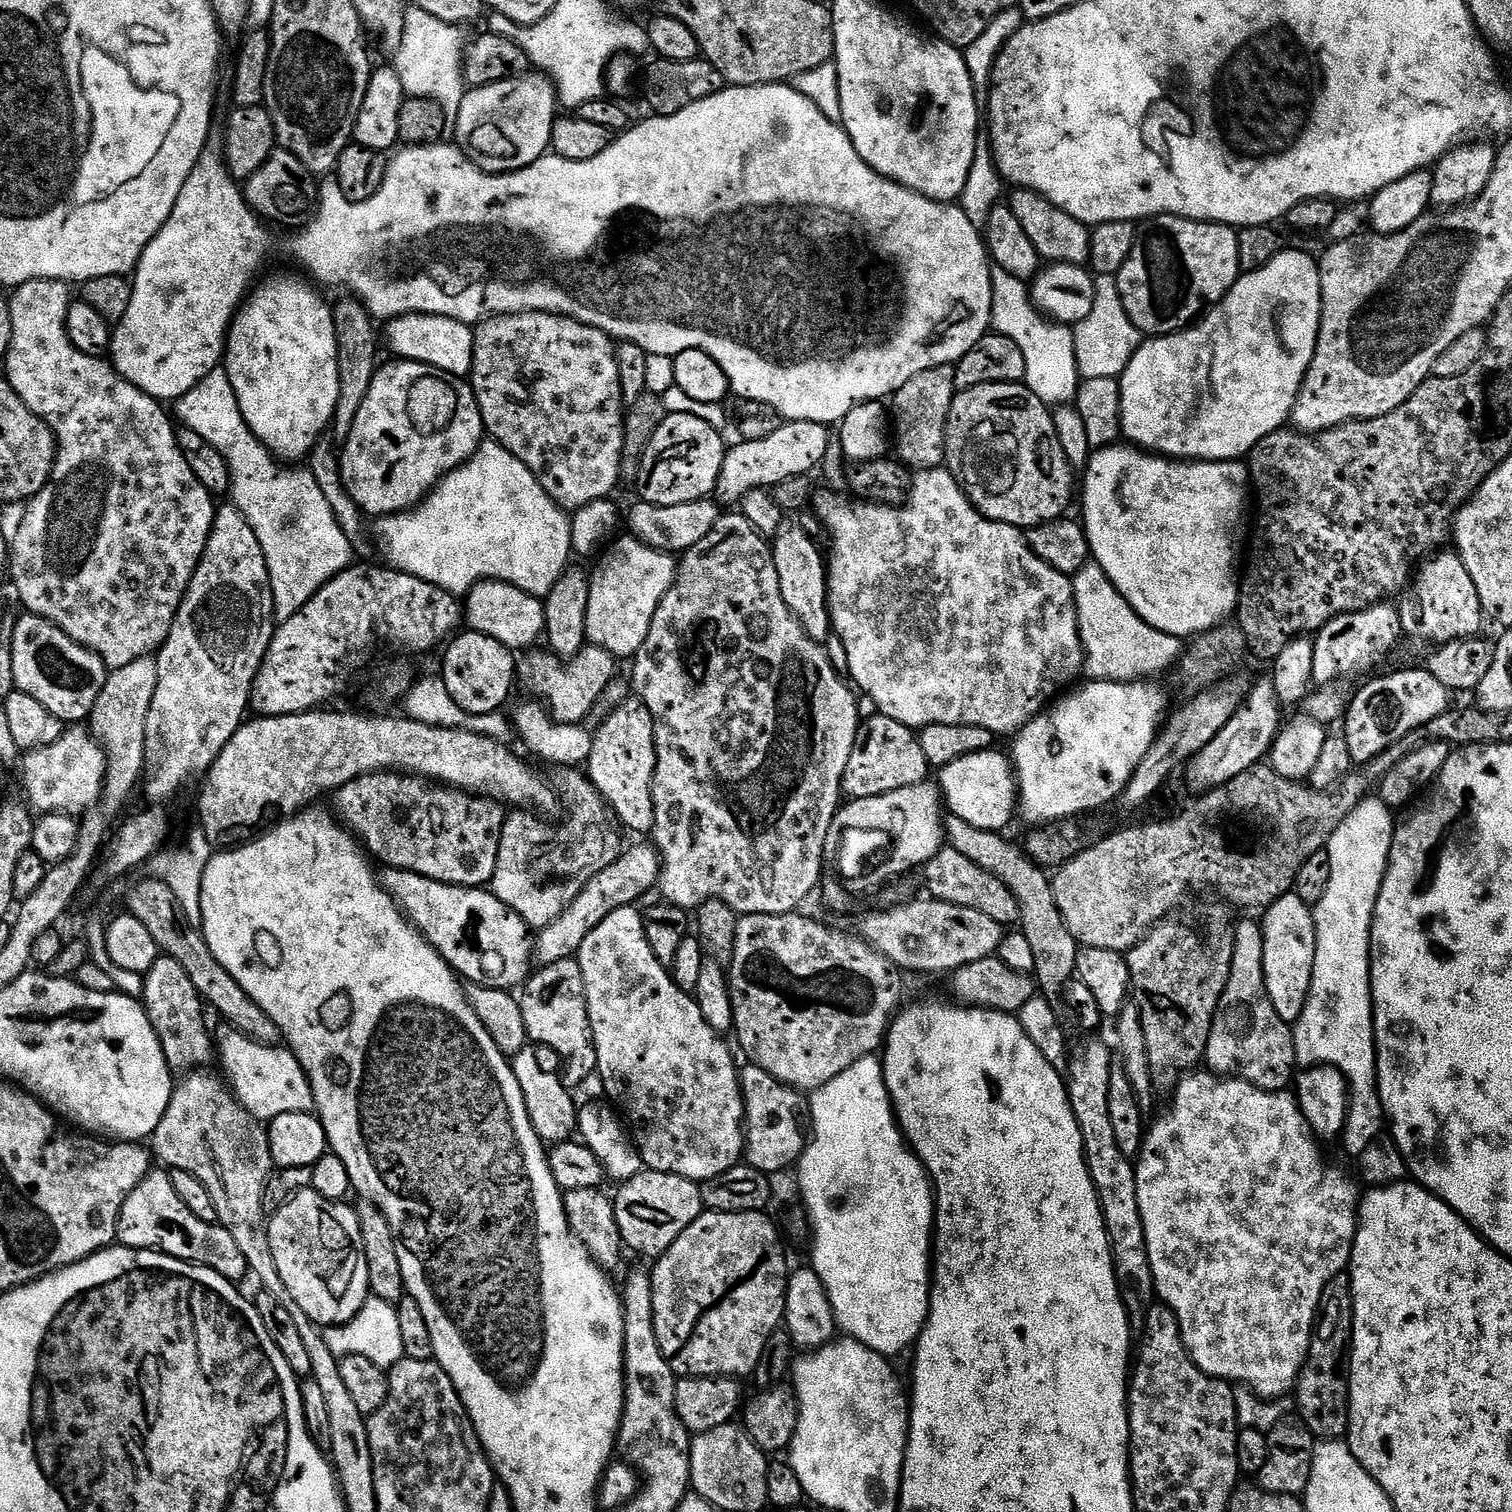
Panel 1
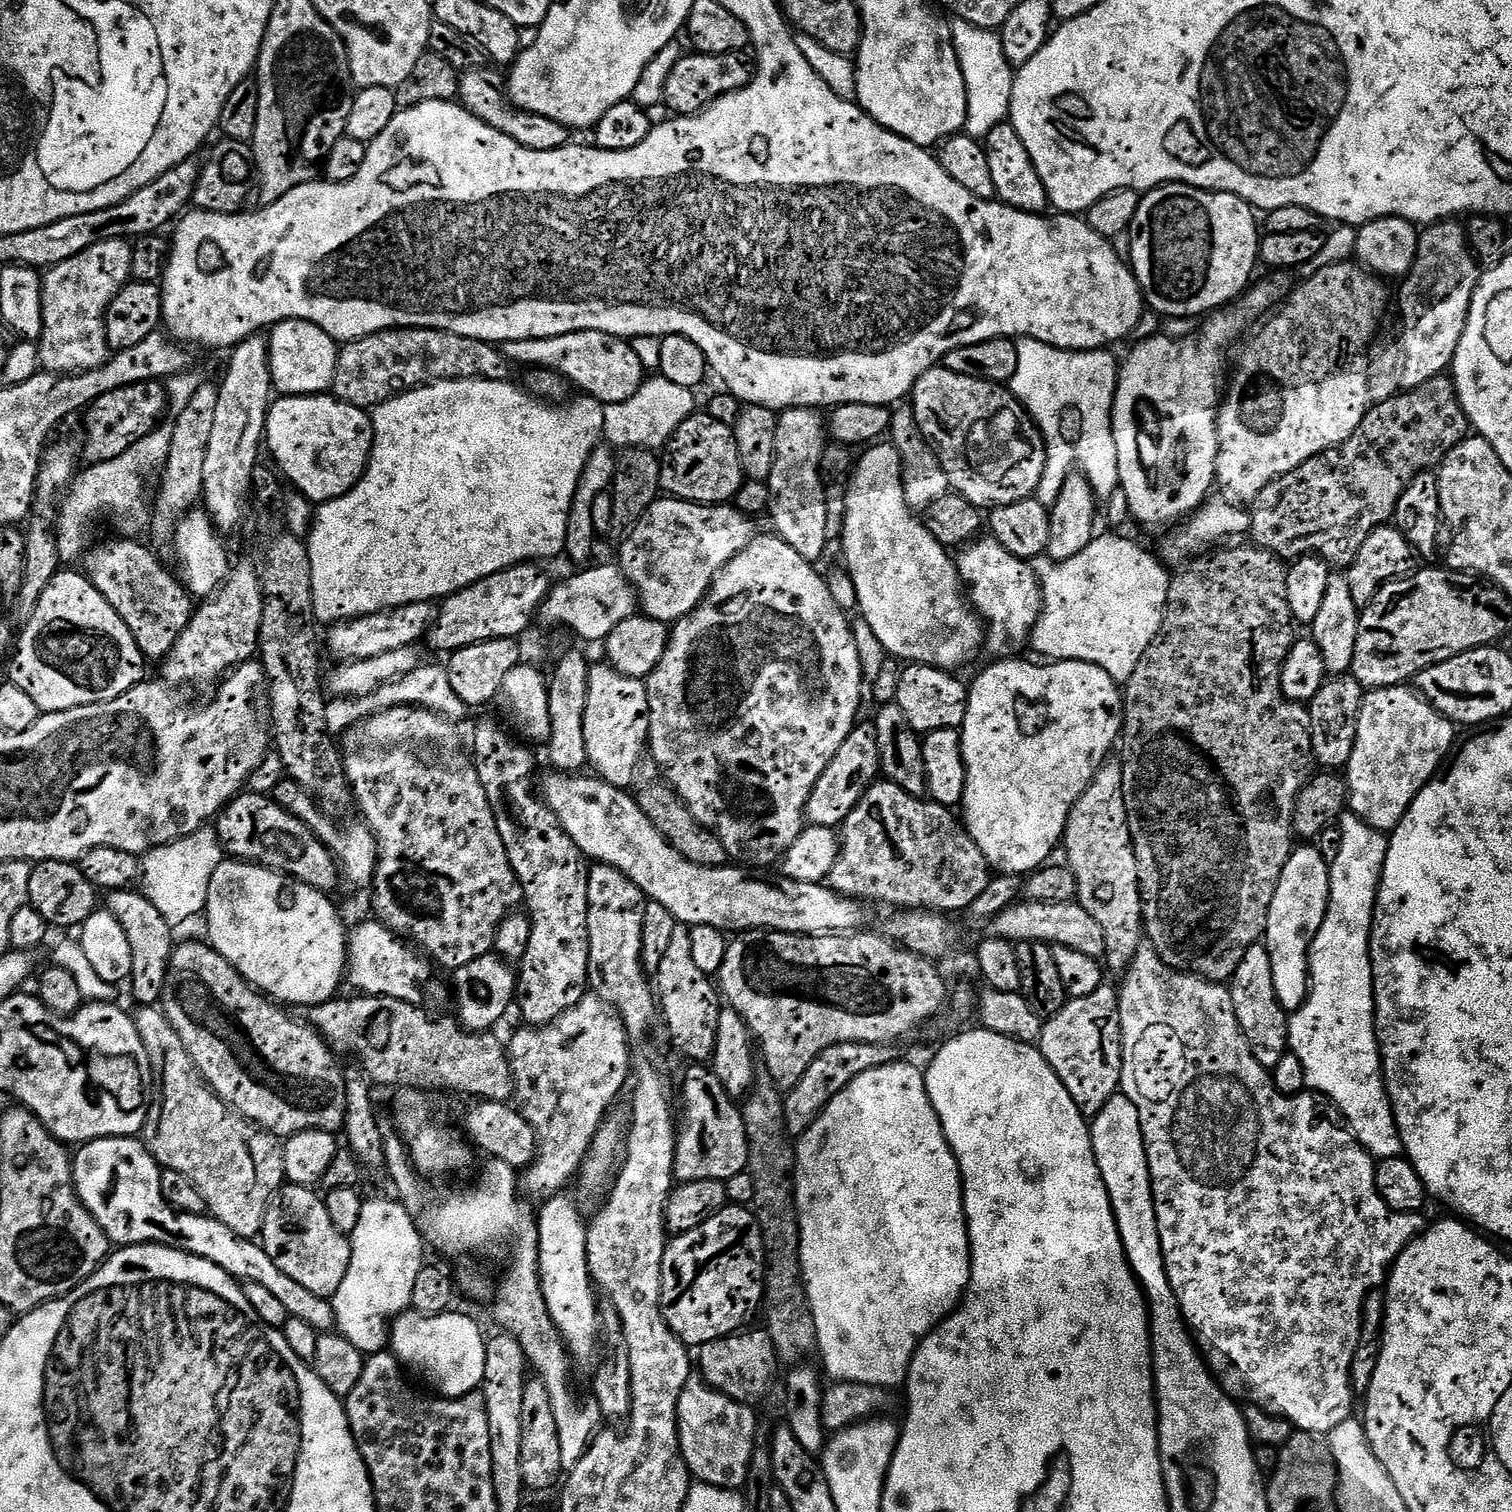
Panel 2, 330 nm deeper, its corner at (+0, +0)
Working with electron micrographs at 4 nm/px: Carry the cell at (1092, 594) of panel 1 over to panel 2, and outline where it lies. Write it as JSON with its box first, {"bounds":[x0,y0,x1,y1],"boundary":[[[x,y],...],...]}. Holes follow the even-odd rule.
{"bounds":[1030,534,1170,682],"boundary":[[[1124,534],[1108,535],[1112,536],[1097,535],[1086,546],[1086,550],[1082,550],[1082,554],[1074,554],[1074,558],[1057,562],[1048,559],[1047,555],[1036,557],[1034,567],[1036,578],[1040,581],[1042,603],[1040,616],[1032,628],[1030,644],[1049,661],[1090,662],[1106,670],[1110,678],[1126,682],[1130,674],[1134,674],[1138,662],[1142,662],[1142,654],[1146,654],[1150,642],[1154,642],[1160,632],[1170,590],[1170,572],[1155,555],[1152,557],[1134,541],[1120,536]]]}

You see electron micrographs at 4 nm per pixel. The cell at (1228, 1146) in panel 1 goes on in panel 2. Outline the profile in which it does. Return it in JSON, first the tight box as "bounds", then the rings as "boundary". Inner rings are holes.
{"bounds":[1118,946,1426,1434],"boundary":[[[1150,946],[1137,949],[1132,963],[1122,973],[1122,979],[1124,981],[1118,984],[1120,1038],[1124,1058],[1120,1088],[1123,1096],[1130,1098],[1138,1110],[1150,1166],[1152,1197],[1164,1255],[1164,1273],[1169,1278],[1169,1286],[1176,1295],[1188,1330],[1209,1372],[1219,1380],[1221,1388],[1233,1400],[1261,1408],[1272,1416],[1280,1416],[1293,1429],[1301,1432],[1326,1434],[1353,1415],[1354,1393],[1350,1370],[1356,1347],[1361,1342],[1360,1315],[1364,1299],[1387,1281],[1392,1263],[1400,1251],[1424,1231],[1426,1220],[1415,1212],[1389,1210],[1376,1189],[1376,1164],[1373,1157],[1364,1151],[1364,1147],[1347,1127],[1339,1123],[1336,1125],[1328,1117],[1327,1110],[1323,1108],[1325,1105],[1315,1095],[1283,1096],[1276,1089],[1275,1082],[1268,1077],[1271,1076],[1269,1069],[1256,1061],[1246,1038],[1240,1032],[1231,991],[1223,983],[1168,968]]]}

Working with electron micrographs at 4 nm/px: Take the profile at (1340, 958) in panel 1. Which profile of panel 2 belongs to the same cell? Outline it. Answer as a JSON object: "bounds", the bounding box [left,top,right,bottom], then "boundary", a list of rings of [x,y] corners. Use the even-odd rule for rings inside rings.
{"bounds":[1288,814,1404,1161],"boundary":[[[1351,814],[1341,815],[1338,826],[1342,830],[1342,847],[1338,849],[1338,858],[1330,861],[1330,902],[1322,930],[1318,930],[1308,952],[1308,1000],[1298,1011],[1289,1015],[1288,1046],[1304,1071],[1305,1082],[1313,1088],[1309,1089],[1325,1101],[1333,1100],[1336,1103],[1337,1110],[1344,1115],[1343,1123],[1369,1156],[1377,1161],[1389,1160],[1403,1153],[1404,1143],[1396,1129],[1392,1104],[1388,1101],[1384,1086],[1380,1043],[1376,1040],[1376,999],[1372,989],[1370,958],[1372,915],[1376,909],[1376,892],[1380,888],[1380,875],[1388,853],[1388,836]]]}

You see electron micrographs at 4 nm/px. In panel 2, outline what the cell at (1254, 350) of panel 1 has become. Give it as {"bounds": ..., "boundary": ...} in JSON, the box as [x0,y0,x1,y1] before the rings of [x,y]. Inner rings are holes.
{"bounds":[1112,284,1281,528],"boundary":[[[1258,284],[1245,291],[1242,297],[1244,308],[1232,306],[1227,310],[1217,311],[1211,318],[1203,321],[1204,329],[1197,336],[1171,340],[1165,334],[1159,334],[1148,340],[1141,340],[1135,345],[1136,349],[1119,365],[1116,397],[1112,403],[1112,433],[1114,446],[1118,446],[1120,488],[1126,494],[1133,521],[1149,524],[1152,528],[1159,524],[1172,524],[1175,520],[1183,521],[1209,499],[1211,492],[1208,491],[1213,491],[1216,483],[1216,458],[1220,449],[1216,414],[1222,403],[1222,381],[1226,376],[1224,363],[1230,360],[1228,347],[1232,343],[1235,345],[1249,331],[1247,328],[1252,323],[1255,325],[1261,318],[1267,317],[1281,299],[1278,285]]]}

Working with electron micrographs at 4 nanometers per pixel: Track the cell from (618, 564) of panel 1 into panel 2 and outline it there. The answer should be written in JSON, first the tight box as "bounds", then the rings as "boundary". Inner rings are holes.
{"bounds":[618,498,754,626],"boundary":[[[660,498],[619,545],[618,567],[636,591],[643,615],[669,626],[695,610],[712,580],[754,535],[753,521],[728,504],[692,504]]]}

